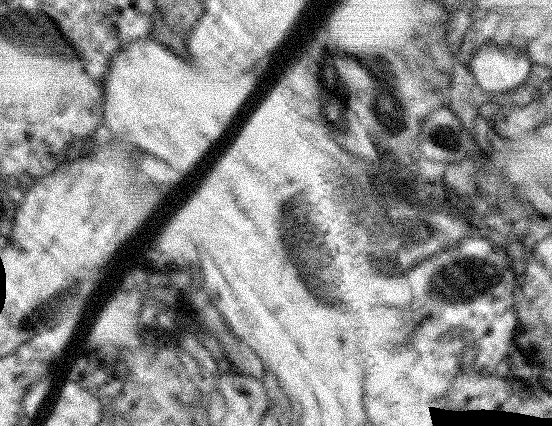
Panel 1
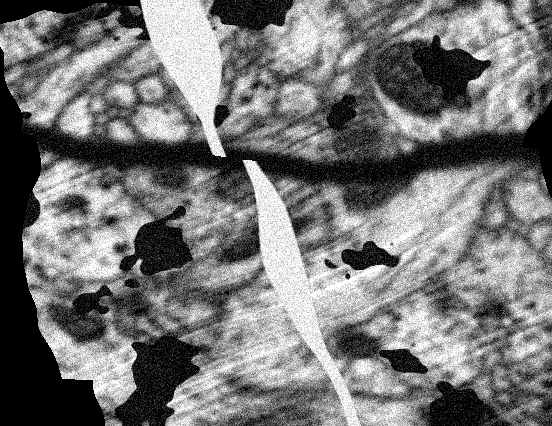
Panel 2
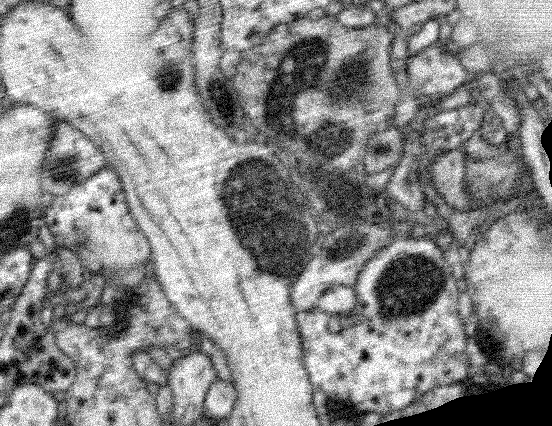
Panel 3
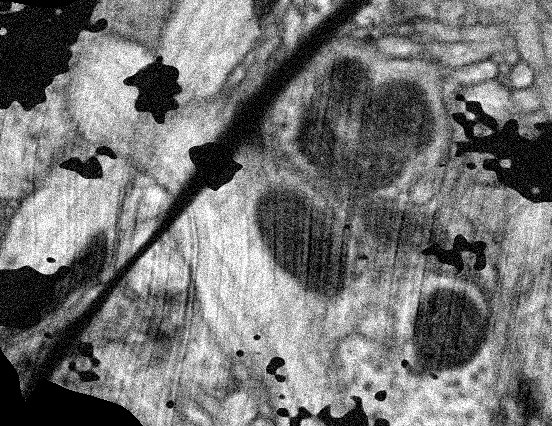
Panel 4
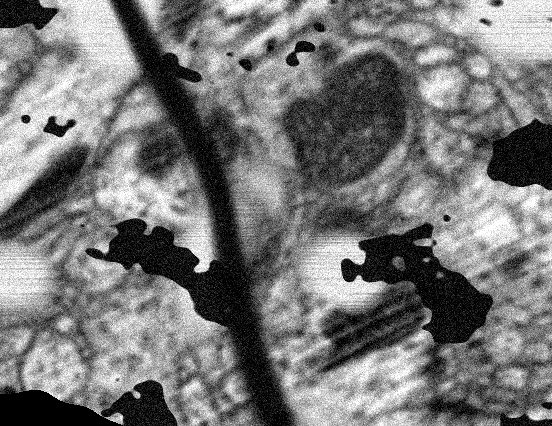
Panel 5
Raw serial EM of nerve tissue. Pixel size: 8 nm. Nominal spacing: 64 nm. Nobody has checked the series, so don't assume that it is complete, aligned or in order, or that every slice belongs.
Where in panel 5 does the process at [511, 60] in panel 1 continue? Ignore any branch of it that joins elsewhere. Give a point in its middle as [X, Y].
[441, 89]

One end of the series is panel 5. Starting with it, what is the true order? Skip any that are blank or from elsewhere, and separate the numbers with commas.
5, 2, 4, 3, 1

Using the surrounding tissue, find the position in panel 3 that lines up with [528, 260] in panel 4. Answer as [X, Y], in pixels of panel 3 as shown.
[479, 216]

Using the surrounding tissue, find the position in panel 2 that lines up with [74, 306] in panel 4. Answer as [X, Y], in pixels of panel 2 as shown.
[525, 420]

